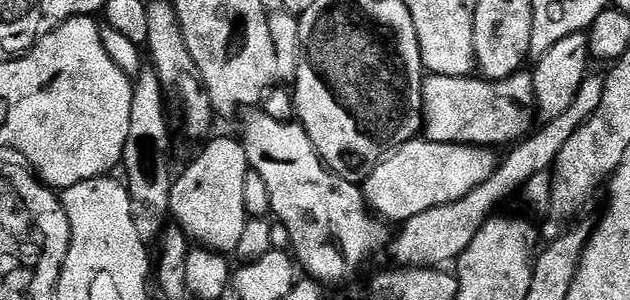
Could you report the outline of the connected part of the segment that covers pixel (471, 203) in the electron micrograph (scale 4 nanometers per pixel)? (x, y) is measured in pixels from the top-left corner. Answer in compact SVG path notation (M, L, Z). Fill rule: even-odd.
M595 73L588 74L583 79L581 89L572 105L569 105L561 116L546 120L537 130L514 144L506 155L500 160L492 177L479 185L473 192L467 194L461 201L450 202L449 205L434 206L413 218L406 220L399 231L394 232L389 243L389 252L396 259L396 264L408 267L441 267L455 262L469 247L487 218L498 208L501 201L517 189L522 190L526 183L537 173L550 170L566 141L597 111L601 105L604 92L604 78Z

